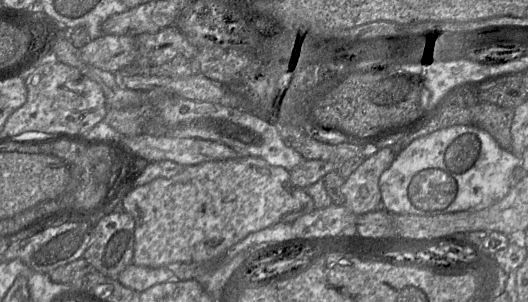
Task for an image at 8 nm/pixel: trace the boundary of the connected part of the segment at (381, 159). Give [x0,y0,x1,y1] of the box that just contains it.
[344,147,395,215]

